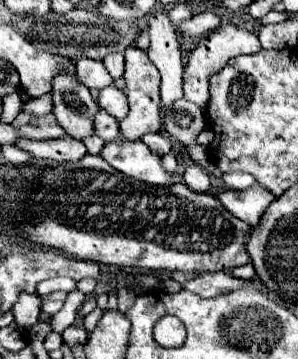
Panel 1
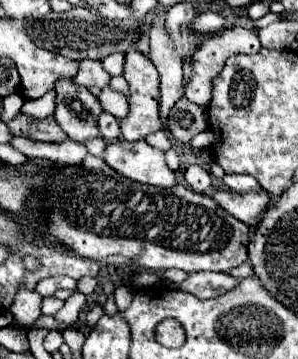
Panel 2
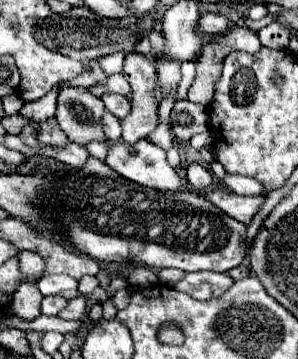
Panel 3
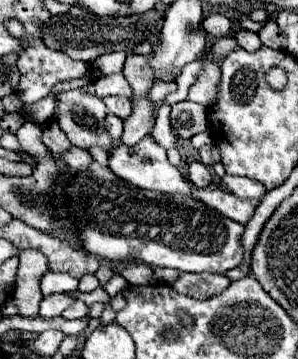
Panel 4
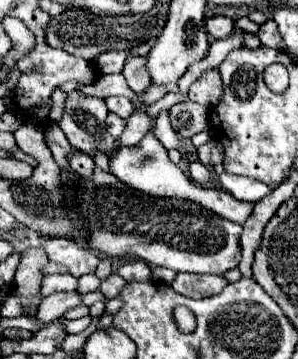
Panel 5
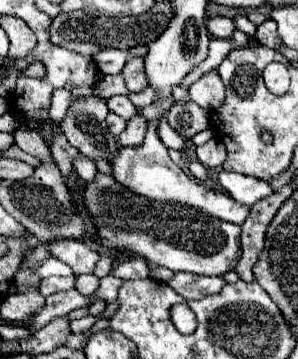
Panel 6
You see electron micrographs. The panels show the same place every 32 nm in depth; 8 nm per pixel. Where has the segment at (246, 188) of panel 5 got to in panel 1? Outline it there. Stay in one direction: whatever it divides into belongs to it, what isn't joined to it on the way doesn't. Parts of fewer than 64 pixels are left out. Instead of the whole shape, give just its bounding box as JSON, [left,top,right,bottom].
[222,172,256,190]

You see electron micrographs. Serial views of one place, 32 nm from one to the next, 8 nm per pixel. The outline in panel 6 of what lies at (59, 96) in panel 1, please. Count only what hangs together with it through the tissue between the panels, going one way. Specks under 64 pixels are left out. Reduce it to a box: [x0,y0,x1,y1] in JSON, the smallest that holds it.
[60,96,118,160]

